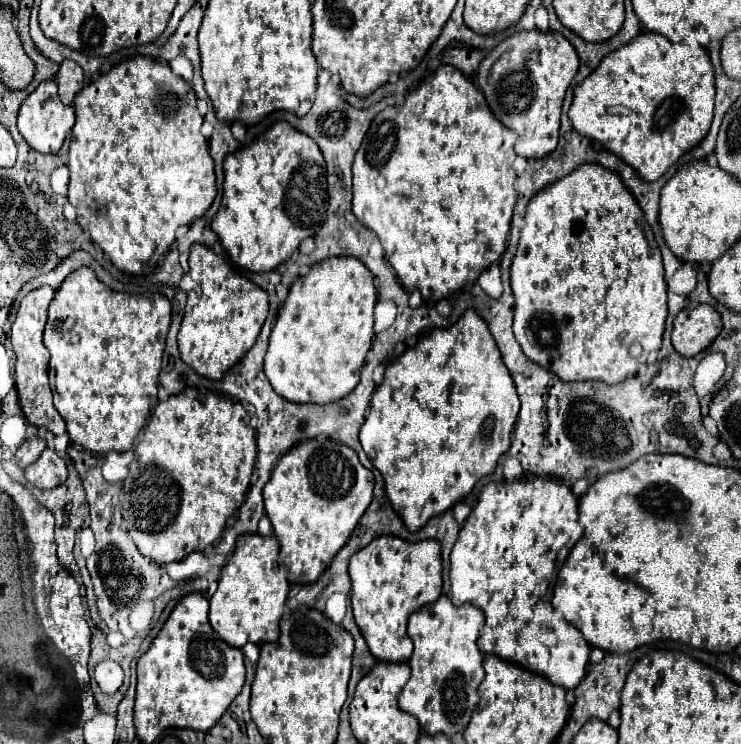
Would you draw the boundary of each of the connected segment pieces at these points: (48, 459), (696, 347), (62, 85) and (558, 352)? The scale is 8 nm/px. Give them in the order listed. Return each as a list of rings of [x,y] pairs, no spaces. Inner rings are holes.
[[[45,449],[41,457],[25,469],[25,477],[37,489],[53,489],[67,479],[67,465],[55,451]]]
[[[711,305],[685,307],[675,317],[673,347],[683,357],[695,357],[705,351],[721,331],[721,317]]]
[[[65,59],[61,63],[55,81],[59,85],[59,95],[61,95],[63,105],[71,105],[75,95],[85,87],[83,69],[75,61],[71,61],[71,59]]]
[[[597,163],[581,165],[579,169],[575,169],[575,173],[569,173],[567,177],[555,181],[555,185],[549,185],[547,189],[543,189],[543,193],[537,193],[531,199],[531,205],[527,205],[525,225],[521,229],[521,241],[517,247],[517,255],[511,265],[511,289],[515,295],[513,333],[515,333],[523,353],[533,363],[555,373],[563,381],[601,381],[605,385],[617,385],[619,381],[627,379],[629,375],[635,375],[639,365],[647,363],[649,357],[661,349],[661,337],[663,337],[665,319],[667,319],[667,283],[665,283],[665,273],[663,273],[663,263],[661,263],[661,251],[657,247],[657,241],[653,237],[649,223],[645,221],[643,211],[639,209],[633,195],[625,189],[621,177],[603,165],[597,165]],[[543,331],[551,333],[551,341],[543,339]],[[631,343],[639,343],[643,347],[641,357],[637,357],[637,359],[629,357]]]

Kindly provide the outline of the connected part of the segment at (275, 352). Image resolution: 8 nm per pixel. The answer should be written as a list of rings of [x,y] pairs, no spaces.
[[[329,257],[315,263],[305,275],[301,275],[289,289],[289,297],[279,309],[277,321],[269,337],[269,349],[265,355],[265,375],[275,393],[291,403],[333,403],[349,395],[357,383],[365,365],[365,355],[373,341],[373,309],[377,303],[377,289],[373,275],[355,257]]]

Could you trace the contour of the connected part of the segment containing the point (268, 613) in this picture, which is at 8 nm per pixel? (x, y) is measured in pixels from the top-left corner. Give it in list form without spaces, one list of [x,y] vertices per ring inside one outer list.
[[[241,535],[231,559],[221,569],[219,587],[209,599],[209,623],[231,647],[267,643],[279,639],[279,621],[289,593],[289,581],[277,573],[279,543],[275,537]]]

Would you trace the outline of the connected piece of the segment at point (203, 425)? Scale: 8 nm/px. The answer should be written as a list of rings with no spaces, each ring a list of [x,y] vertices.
[[[185,389],[185,391],[177,393],[177,395],[171,395],[167,401],[159,401],[157,403],[157,407],[153,409],[153,413],[149,417],[145,433],[143,433],[141,441],[135,447],[135,459],[129,465],[129,477],[125,479],[123,495],[121,495],[121,501],[123,501],[123,519],[127,523],[127,531],[129,531],[131,539],[139,547],[141,555],[153,559],[159,565],[167,565],[171,561],[181,561],[189,553],[205,551],[207,547],[211,547],[211,545],[217,543],[217,539],[223,535],[225,527],[229,525],[227,521],[233,519],[235,513],[239,511],[239,507],[243,505],[245,493],[247,493],[249,483],[251,483],[253,465],[255,465],[255,459],[257,459],[257,441],[255,441],[255,431],[253,431],[253,427],[251,427],[249,421],[251,421],[251,417],[249,417],[247,409],[239,401],[233,401],[231,397],[227,397],[223,393],[217,393],[217,391],[209,391],[209,389]]]

